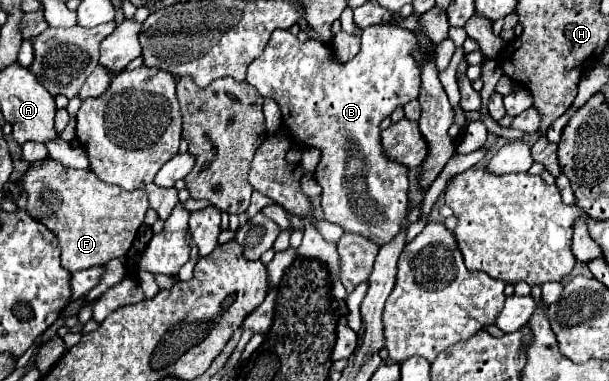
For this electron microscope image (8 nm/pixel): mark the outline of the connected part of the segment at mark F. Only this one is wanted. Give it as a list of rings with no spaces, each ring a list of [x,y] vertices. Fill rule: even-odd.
[[[50,157],[42,159],[40,165],[30,165],[22,181],[28,195],[26,209],[36,221],[54,231],[62,249],[60,263],[70,273],[124,257],[132,247],[148,209],[146,189],[126,191],[118,185],[100,181],[90,169],[66,169]]]

